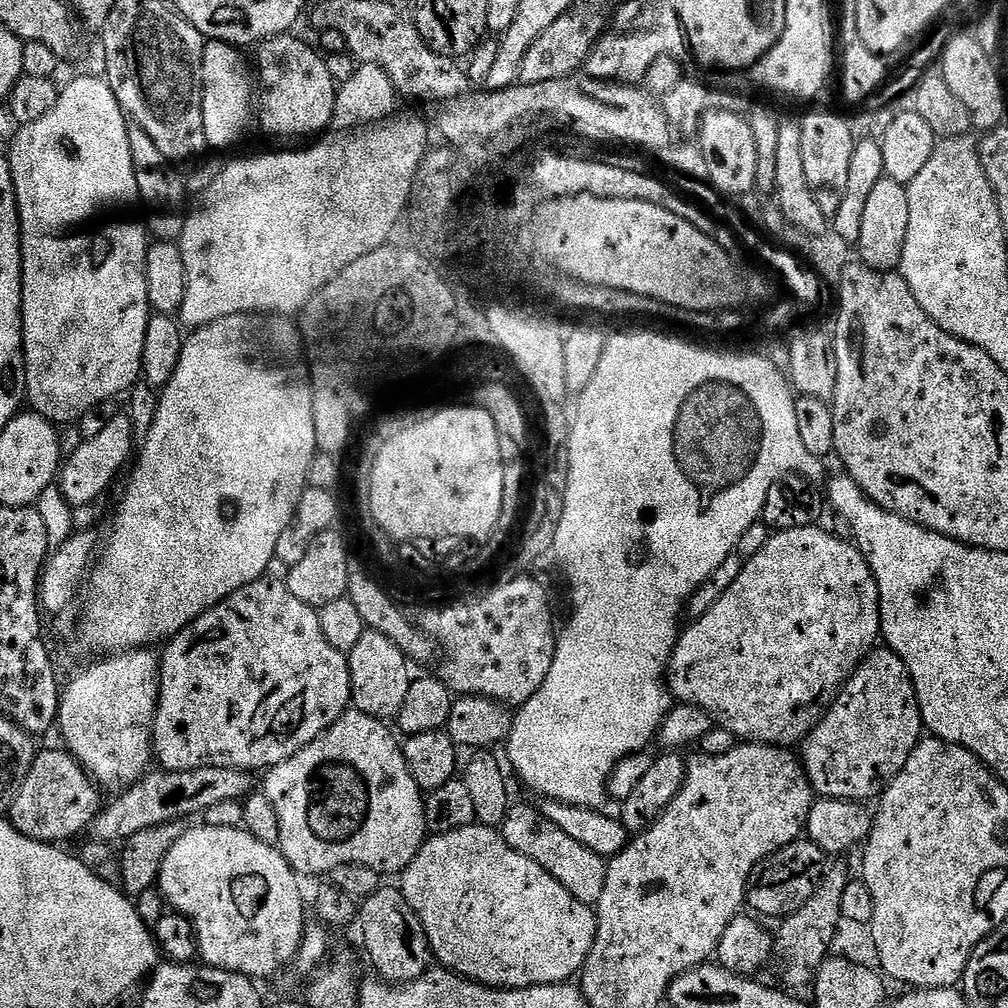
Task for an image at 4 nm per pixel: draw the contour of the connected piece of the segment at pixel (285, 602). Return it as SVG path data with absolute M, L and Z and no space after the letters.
M261 578L259 580L255 580L252 584L247 584L246 586L242 586L242 590L238 590L234 594L230 594L221 604L216 604L213 608L208 609L207 612L204 612L199 616L196 621L190 626L186 626L182 631L177 632L175 636L171 637L163 645L164 653L161 651L158 656L158 699L155 703L155 713L154 719L151 721L150 725L150 733L151 733L151 751L154 753L155 763L158 762L160 764L159 767L163 769L165 772L185 772L186 770L198 770L199 768L238 768L242 772L251 773L253 771L252 768L261 768L261 770L267 770L273 768L274 765L280 764L283 760L289 760L294 753L298 750L302 750L309 744L311 740L317 740L321 734L327 728L331 728L333 724L336 723L337 720L340 719L342 715L342 709L340 709L340 688L342 692L342 676L336 673L336 668L331 664L330 661L327 660L326 657L320 653L320 644L321 641L318 639L317 633L313 631L311 632L308 627L313 627L314 620L311 620L311 616L314 616L313 609L299 604L296 600L293 600L291 596L285 594L283 591L280 592L276 588L271 588L270 585L267 584L267 579Z

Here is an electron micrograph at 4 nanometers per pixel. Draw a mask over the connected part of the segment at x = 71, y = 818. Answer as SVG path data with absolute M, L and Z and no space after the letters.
M65 750L39 752L33 755L6 813L13 828L31 840L55 845L56 840L72 840L80 831L87 829L96 817L98 803L92 793L93 785L78 773L78 763Z

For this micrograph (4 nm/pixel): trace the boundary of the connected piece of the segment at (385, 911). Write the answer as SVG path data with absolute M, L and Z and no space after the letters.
M377 890L371 896L359 901L356 914L352 918L350 931L353 932L353 942L368 955L373 970L380 975L377 977L381 981L395 986L408 984L411 980L416 979L421 975L422 968L416 961L415 954L412 953L411 942L408 941L409 917L402 911L397 897L392 896L387 896L384 890Z

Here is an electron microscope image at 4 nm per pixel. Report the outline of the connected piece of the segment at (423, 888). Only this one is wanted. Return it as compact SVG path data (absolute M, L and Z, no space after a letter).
M464 827L433 835L425 844L423 841L414 859L398 876L399 899L414 920L416 915L437 962L444 967L441 969L471 983L501 990L564 984L572 975L573 979L583 969L592 948L593 913L587 907L577 906L535 863L500 843L493 829Z

